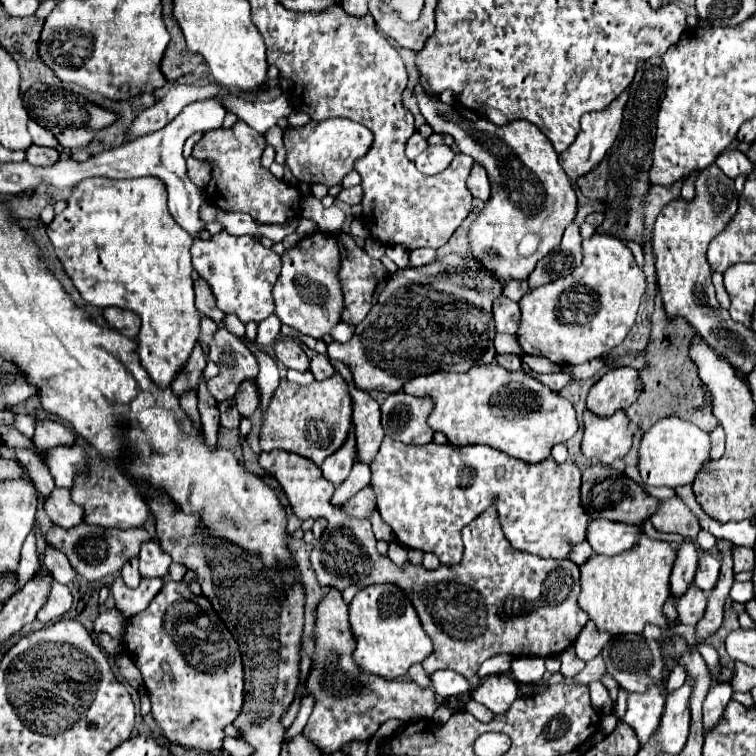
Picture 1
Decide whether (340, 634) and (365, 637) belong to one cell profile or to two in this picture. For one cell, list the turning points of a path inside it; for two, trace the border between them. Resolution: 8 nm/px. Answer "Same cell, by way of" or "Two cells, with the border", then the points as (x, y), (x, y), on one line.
Two cells, with the border (348, 605), (348, 622), (355, 639), (355, 648), (352, 654), (358, 668), (361, 668), (362, 672), (381, 676), (386, 678), (386, 680), (402, 679)

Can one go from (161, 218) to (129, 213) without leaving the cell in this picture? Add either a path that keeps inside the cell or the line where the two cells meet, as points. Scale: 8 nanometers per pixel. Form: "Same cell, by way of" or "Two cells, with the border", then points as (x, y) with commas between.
Same cell, by way of (153, 210)

